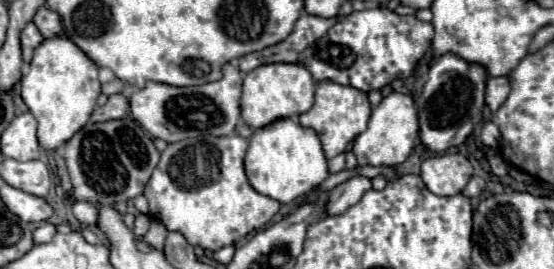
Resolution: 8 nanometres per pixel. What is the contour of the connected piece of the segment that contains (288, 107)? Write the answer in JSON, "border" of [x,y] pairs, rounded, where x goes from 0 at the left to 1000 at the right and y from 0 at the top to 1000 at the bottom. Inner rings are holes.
{"border":[[[489,234],[468,242],[442,279],[439,353],[435,353],[435,435],[453,480],[478,472],[507,435],[536,435],[561,405],[569,346],[569,301],[551,242],[540,234]]]}

